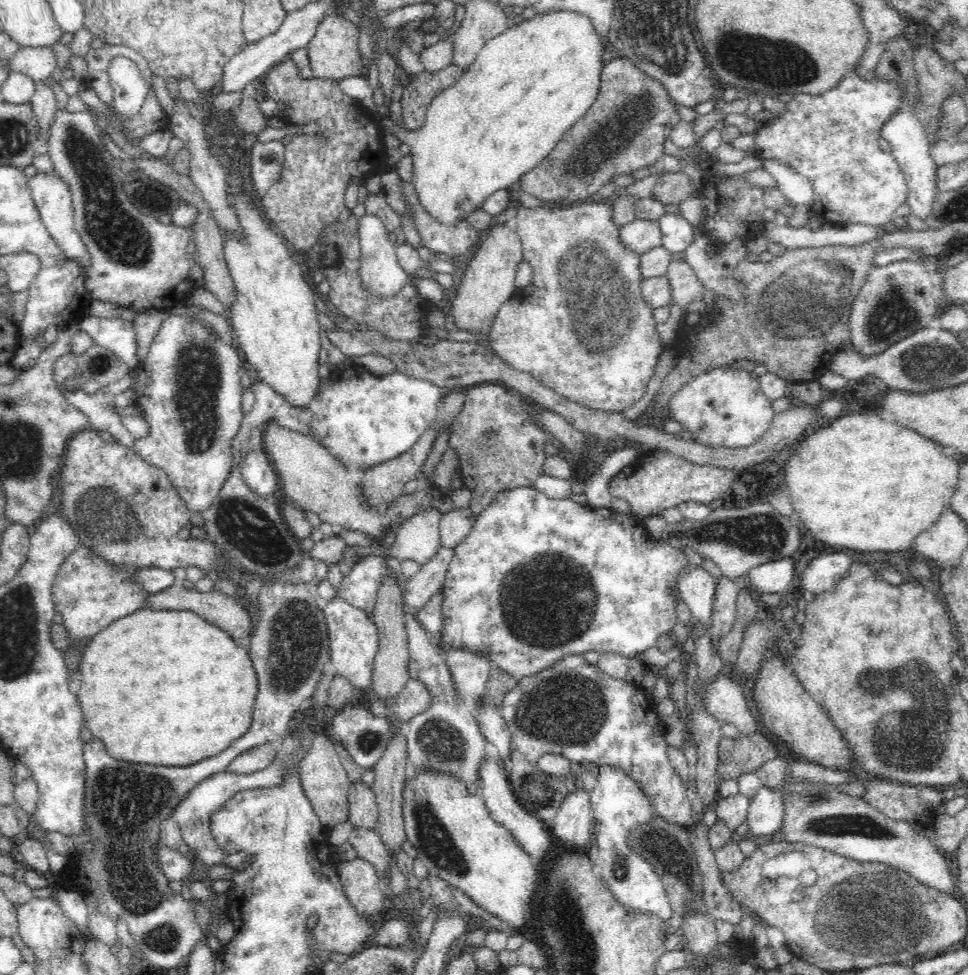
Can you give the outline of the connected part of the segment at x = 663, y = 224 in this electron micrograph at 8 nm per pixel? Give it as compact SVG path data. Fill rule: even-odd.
M664 212L657 221L662 233L662 245L671 253L684 253L692 244L693 226L682 215Z

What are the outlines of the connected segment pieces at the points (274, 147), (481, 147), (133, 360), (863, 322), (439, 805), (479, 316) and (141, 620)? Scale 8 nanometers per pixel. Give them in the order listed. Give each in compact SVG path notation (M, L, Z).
M272 140L256 142L253 146L250 154L250 178L254 194L262 198L280 178L285 145L280 140Z
M554 10L550 12L538 12L532 20L522 20L520 24L514 24L512 28L507 28L502 34L495 35L486 42L478 51L474 62L470 68L465 69L465 73L446 90L440 92L434 97L434 100L428 107L424 126L414 133L406 134L402 127L396 128L394 133L398 139L410 146L410 156L413 159L412 185L417 190L418 199L425 206L426 210L434 218L443 223L455 223L459 219L466 219L467 215L480 209L485 198L492 194L496 189L508 190L513 182L518 182L526 171L538 166L547 154L558 144L559 139L567 130L570 130L574 123L584 116L584 113L592 106L599 93L602 68L605 65L602 58L604 54L604 44L602 44L601 35L594 29L590 18L587 18L580 11Z
M86 315L77 323L80 330L86 331L96 345L114 352L129 370L134 373L141 363L138 359L137 336L133 321L120 317L96 317Z
M922 255L916 260L893 262L888 266L875 264L870 268L866 282L863 283L859 293L852 299L851 309L848 311L848 339L852 343L851 350L863 357L877 357L895 342L909 337L910 334L922 327L934 324L942 310L942 305L938 302L937 276L931 267L932 263L933 261Z
M422 770L416 778L406 778L402 788L402 815L407 840L418 852L418 859L428 869L429 876L442 878L452 888L462 891L480 908L490 912L508 926L524 926L532 916L532 902L538 892L538 870L530 856L518 845L509 830L500 826L486 808L479 794L470 794L465 784L443 772Z
M510 221L491 226L478 252L472 256L472 260L464 270L460 286L452 300L450 316L454 320L454 326L472 334L474 332L487 334L499 306L510 300L511 295L518 290L514 285L514 278L517 266L522 260L525 260L522 243Z
M140 609L111 622L96 635L80 656L78 669L81 672L81 686L77 697L84 713L84 725L92 733L92 738L102 739L105 742L106 750L112 758L138 762L138 764L154 764L154 766L190 766L191 763L220 754L250 728L258 682L256 682L256 671L248 656L248 648L236 646L227 632L210 624L198 614L188 610Z

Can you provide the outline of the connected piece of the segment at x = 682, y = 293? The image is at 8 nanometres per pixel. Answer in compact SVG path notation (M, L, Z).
M673 263L666 274L668 274L670 286L672 286L670 288L672 289L670 304L678 304L682 307L682 312L694 297L702 297L698 293L702 290L703 283L698 281L698 277L690 265L684 264L681 268L680 265Z

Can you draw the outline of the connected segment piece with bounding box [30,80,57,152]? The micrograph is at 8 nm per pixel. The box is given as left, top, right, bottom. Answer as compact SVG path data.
M35 81L36 90L34 90L31 105L33 106L34 114L38 119L40 125L40 132L38 132L38 148L45 151L47 140L47 127L51 125L51 120L54 118L56 105L56 96L46 81Z

